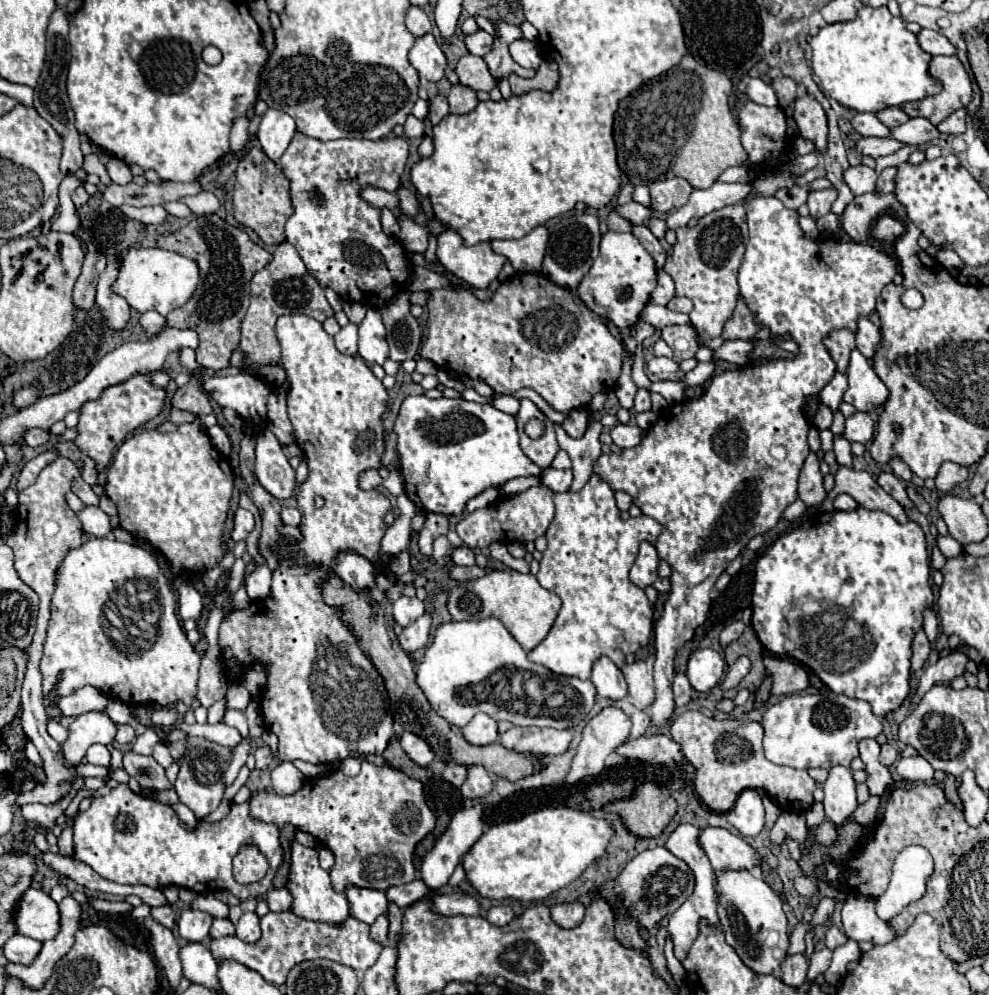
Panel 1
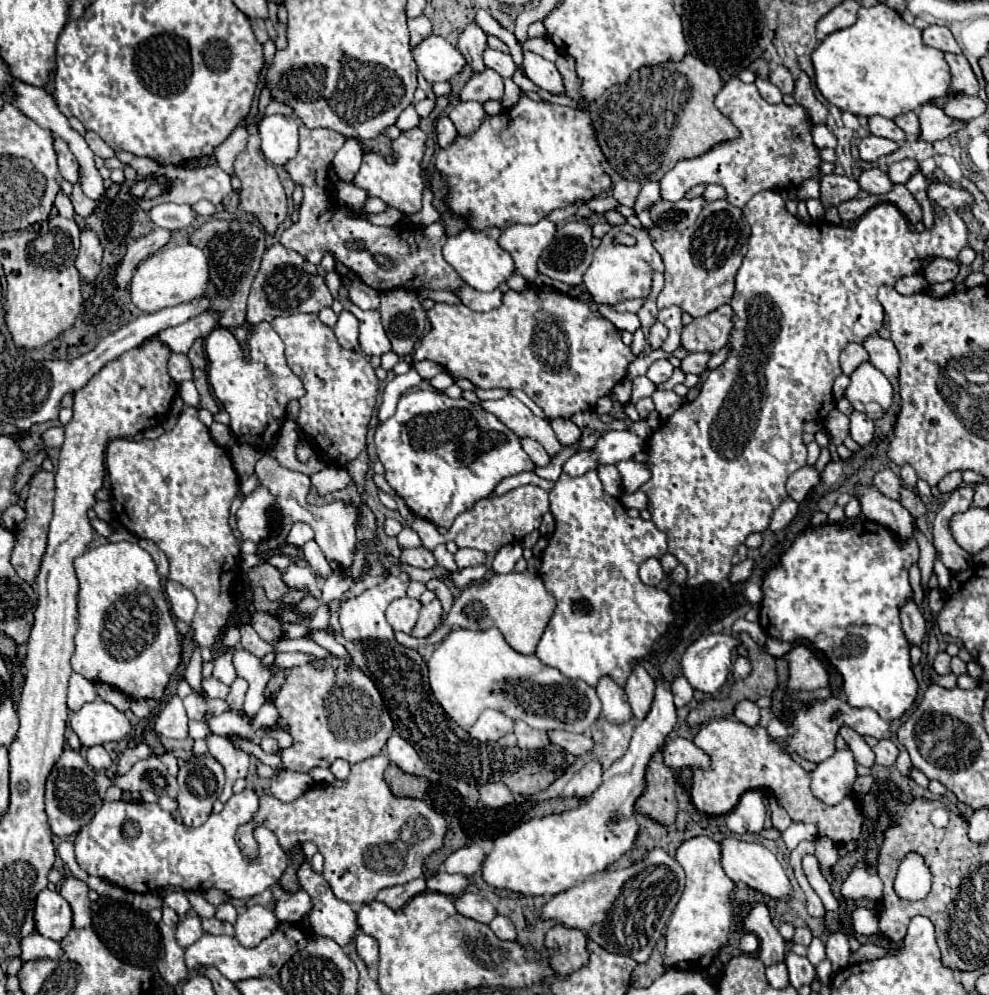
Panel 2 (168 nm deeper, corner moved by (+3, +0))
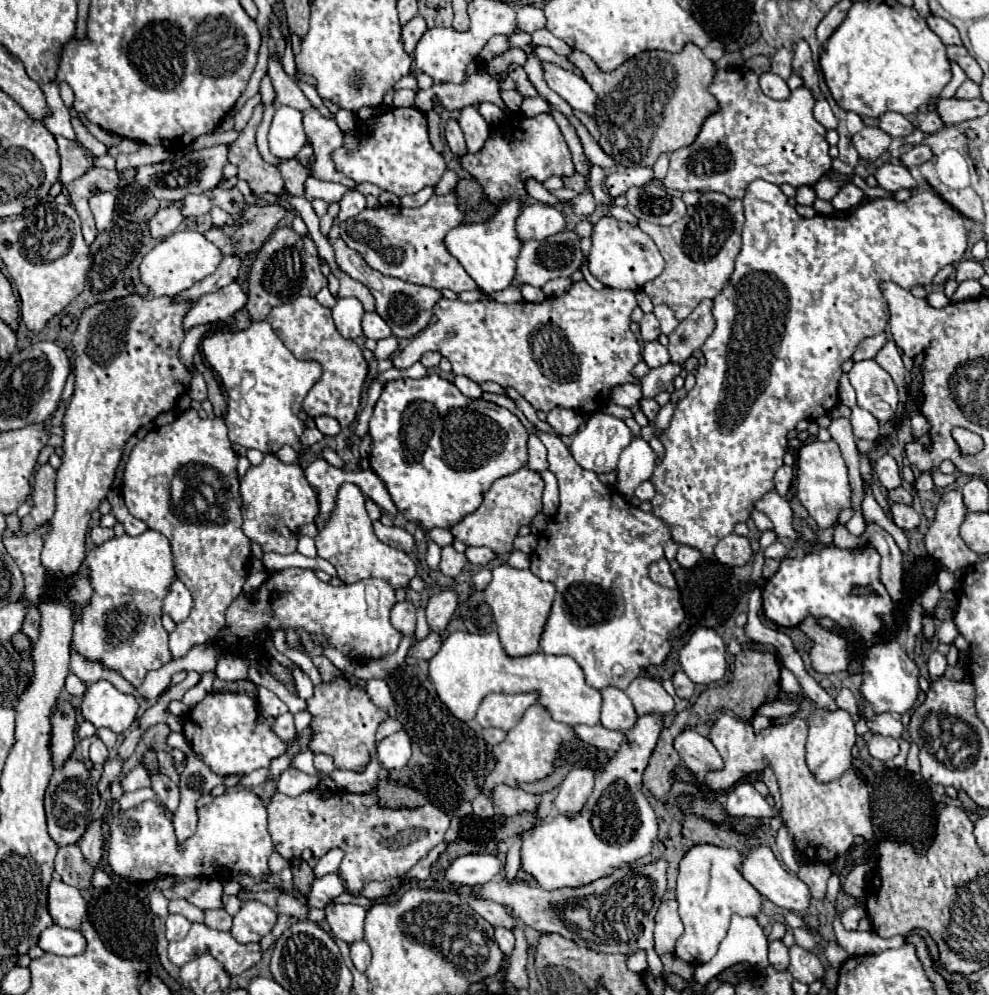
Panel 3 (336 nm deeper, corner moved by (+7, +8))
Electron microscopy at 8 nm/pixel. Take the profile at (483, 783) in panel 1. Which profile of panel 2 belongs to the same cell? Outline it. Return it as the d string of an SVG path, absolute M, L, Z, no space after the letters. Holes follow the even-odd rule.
M488 782L484 786L478 786L478 796L480 802L490 808L502 808L512 802L510 790L502 782Z

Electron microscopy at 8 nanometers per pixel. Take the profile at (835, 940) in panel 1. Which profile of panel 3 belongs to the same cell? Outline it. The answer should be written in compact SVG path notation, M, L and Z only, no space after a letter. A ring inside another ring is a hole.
M828 942L828 944L826 944L826 958L830 960L830 964L832 964L834 968L840 968L840 966L846 962L848 954L846 954L844 948L838 946L838 942Z

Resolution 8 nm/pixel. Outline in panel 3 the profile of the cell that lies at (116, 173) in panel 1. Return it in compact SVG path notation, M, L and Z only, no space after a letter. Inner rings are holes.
M56 138L56 142L60 148L60 158L62 158L62 168L60 168L60 182L62 184L68 184L68 182L80 178L92 166L114 168L114 158L110 154L90 156L78 140Z

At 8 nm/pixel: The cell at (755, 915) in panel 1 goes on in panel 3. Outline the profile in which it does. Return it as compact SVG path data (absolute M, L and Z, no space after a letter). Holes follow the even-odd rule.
M782 940L770 942L768 950L770 950L770 964L776 970L786 970L790 964L790 956L788 956L788 948L782 944Z

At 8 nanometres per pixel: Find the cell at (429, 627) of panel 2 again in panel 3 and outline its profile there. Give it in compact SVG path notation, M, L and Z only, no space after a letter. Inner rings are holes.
M446 590L432 596L426 606L426 618L430 628L436 630L438 634L444 634L456 610L458 610L458 594L454 590Z

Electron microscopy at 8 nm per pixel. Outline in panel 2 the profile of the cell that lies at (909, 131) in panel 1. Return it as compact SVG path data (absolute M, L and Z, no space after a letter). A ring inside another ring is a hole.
M924 104L918 110L918 120L920 120L920 140L924 142L936 142L942 138L948 138L950 134L958 132L964 124L962 122L952 122L942 108L936 108L932 104Z

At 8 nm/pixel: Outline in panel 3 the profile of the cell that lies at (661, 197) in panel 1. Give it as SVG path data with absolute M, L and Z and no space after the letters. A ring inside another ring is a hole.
M716 70L708 90L720 108L712 112L696 140L690 146L670 154L670 168L664 186L680 192L722 192L728 198L744 198L748 184L756 178L776 186L790 184L794 188L814 186L826 170L832 168L828 156L826 128L816 122L812 108L814 96L800 86L788 100L772 100L758 86L758 74L752 70Z

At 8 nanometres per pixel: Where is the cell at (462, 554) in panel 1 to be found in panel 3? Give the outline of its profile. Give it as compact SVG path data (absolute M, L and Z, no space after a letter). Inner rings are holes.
M468 548L466 558L476 566L488 566L496 558L496 554L490 548Z

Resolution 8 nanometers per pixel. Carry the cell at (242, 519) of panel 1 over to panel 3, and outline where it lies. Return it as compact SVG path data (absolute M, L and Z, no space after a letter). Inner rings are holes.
M266 454L262 464L250 466L240 482L244 534L256 542L262 552L290 554L298 546L300 528L314 522L318 514L318 496L304 478L300 464L284 464L276 454Z

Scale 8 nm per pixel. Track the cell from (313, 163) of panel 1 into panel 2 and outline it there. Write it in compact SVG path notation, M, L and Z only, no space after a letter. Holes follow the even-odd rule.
M300 124L300 148L298 154L284 164L284 170L290 174L292 182L302 186L304 198L300 206L298 220L286 228L280 236L280 244L298 252L310 264L320 264L324 254L332 254L336 262L342 262L352 270L364 284L378 292L392 288L406 288L412 292L434 288L434 290L456 290L464 286L456 270L444 260L442 246L446 242L442 222L434 222L426 228L416 228L416 234L372 226L366 218L356 216L340 200L334 200L334 182L330 180L330 166L334 154L344 146L346 138L334 130L308 130Z

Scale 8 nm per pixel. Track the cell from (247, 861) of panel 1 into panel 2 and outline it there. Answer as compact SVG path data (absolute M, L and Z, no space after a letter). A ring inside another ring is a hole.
M378 754L364 762L358 762L352 766L350 776L344 780L344 786L332 786L332 784L316 784L308 792L304 792L300 798L292 802L280 802L272 794L260 796L260 806L254 812L252 820L242 824L236 832L236 842L240 852L246 858L256 856L256 840L254 830L258 826L270 828L278 840L282 840L282 846L286 850L292 850L296 842L314 842L318 850L324 856L324 878L330 884L334 896L338 900L344 900L348 904L360 906L368 904L376 898L376 894L382 888L392 888L406 884L414 878L422 876L422 866L428 854L438 850L442 846L442 838L446 834L446 822L440 814L436 814L424 800L410 798L410 796L394 796L384 780L384 768L388 766L388 756Z

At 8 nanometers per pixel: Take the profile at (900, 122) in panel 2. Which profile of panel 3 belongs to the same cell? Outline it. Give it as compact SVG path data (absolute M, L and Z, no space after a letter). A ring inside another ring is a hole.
M924 108L918 112L918 128L922 128L922 132L926 134L934 134L940 128L944 128L944 122L940 120L940 116L936 112L924 112Z

